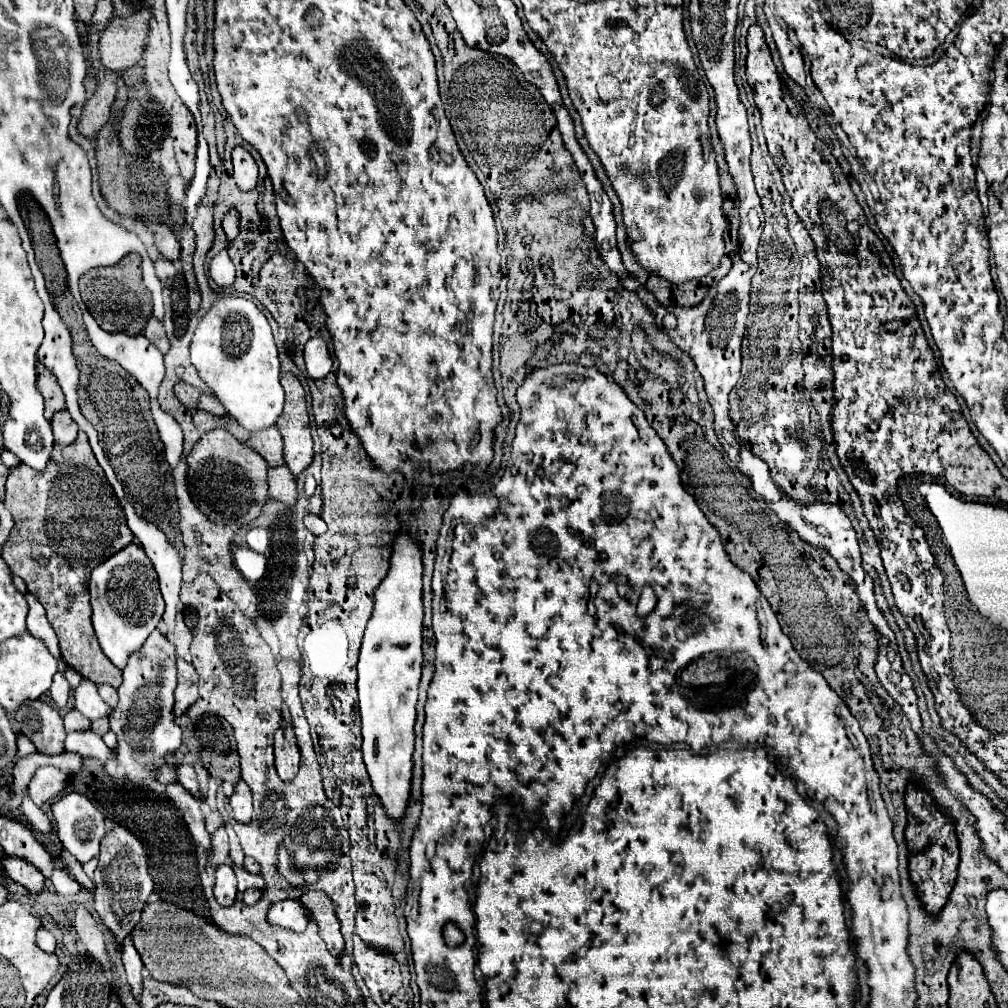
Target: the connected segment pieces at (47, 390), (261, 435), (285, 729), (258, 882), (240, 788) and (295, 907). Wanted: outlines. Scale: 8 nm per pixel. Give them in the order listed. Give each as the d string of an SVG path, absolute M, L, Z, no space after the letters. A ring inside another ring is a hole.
M43 364L37 366L37 372L39 372L37 390L45 398L45 418L51 422L53 414L65 410L65 396L61 392L57 380L51 376L51 372L47 372L47 368L43 368Z
M275 426L263 430L263 432L253 432L251 438L247 440L247 444L257 450L269 466L283 466L285 460L283 460L283 440L281 440L281 434Z
M283 720L281 728L275 732L275 768L283 782L293 782L299 772L299 748L293 734L291 722Z
M235 868L235 876L239 882L239 892L243 892L247 888L259 888L261 892L265 890L265 880L261 876L253 876L253 874L245 872L243 868Z
M239 780L235 784L235 792L233 796L229 798L229 804L231 804L231 810L233 810L233 818L241 824L247 824L251 822L251 814L253 814L253 804L251 804L251 790L249 786Z
M283 900L271 906L267 912L267 922L277 928L303 932L311 922L311 912L303 906L301 900Z

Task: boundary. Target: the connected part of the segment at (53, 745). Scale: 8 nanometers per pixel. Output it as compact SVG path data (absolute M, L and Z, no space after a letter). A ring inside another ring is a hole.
M31 700L31 704L23 704L15 714L15 720L23 734L35 744L37 752L47 756L65 754L65 726L63 716L41 700Z

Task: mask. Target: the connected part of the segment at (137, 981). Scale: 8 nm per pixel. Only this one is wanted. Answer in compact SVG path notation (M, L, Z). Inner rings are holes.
M127 940L127 944L123 944L123 952L121 952L121 960L123 960L123 968L125 968L125 976L127 976L127 984L131 988L131 996L139 1002L141 994L143 994L143 962L133 946L131 940Z

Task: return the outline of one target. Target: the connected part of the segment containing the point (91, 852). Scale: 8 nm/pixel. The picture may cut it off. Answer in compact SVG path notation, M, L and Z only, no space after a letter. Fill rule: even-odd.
M71 792L71 794L63 796L59 802L55 802L53 808L51 808L51 812L53 812L53 818L55 818L55 830L57 830L57 836L59 836L61 844L81 864L83 862L89 862L91 858L95 858L99 854L99 842L105 836L107 826L105 826L103 814L93 806L93 802L87 796L77 794L77 792Z

